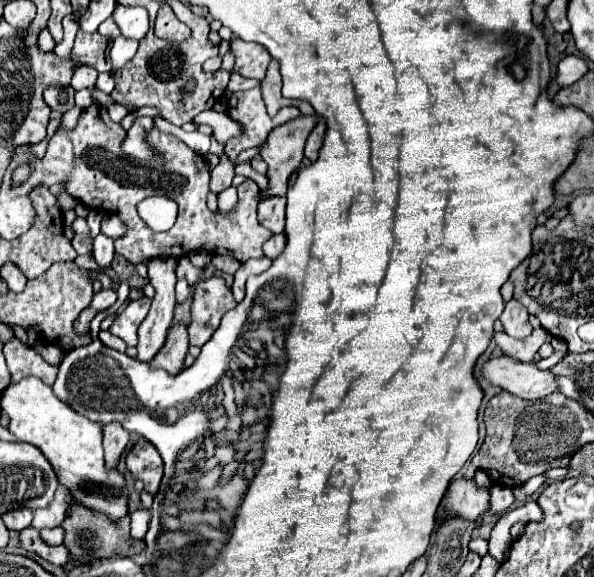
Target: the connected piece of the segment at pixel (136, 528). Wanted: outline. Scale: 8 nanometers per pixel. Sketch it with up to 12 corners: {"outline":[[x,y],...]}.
{"outline":[[147,508],[131,512],[131,538],[141,540],[147,534]]}

